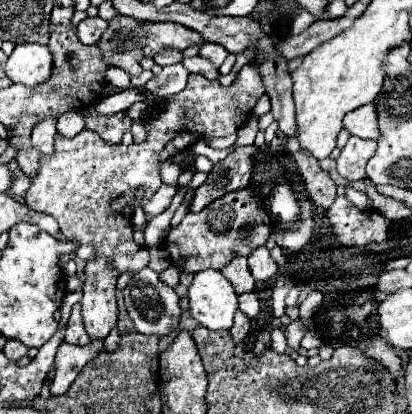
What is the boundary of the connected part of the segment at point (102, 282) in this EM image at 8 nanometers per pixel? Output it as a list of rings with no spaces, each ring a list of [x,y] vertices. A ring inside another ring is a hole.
[[[250,62],[242,66],[238,72],[238,78],[230,86],[222,86],[218,80],[208,80],[202,74],[190,74],[188,84],[182,92],[162,98],[166,104],[158,114],[150,114],[144,118],[144,124],[150,124],[146,130],[146,140],[140,144],[116,144],[110,146],[106,144],[94,130],[84,128],[78,136],[66,138],[62,134],[54,136],[54,152],[52,154],[42,154],[40,158],[40,168],[30,180],[30,188],[24,194],[24,202],[28,208],[52,214],[56,222],[60,224],[60,230],[66,238],[76,240],[78,244],[92,244],[96,248],[96,258],[86,260],[86,280],[84,280],[84,294],[82,294],[82,318],[86,332],[90,338],[106,338],[108,332],[116,326],[118,320],[118,308],[116,308],[116,280],[124,272],[138,272],[148,266],[148,250],[140,244],[134,242],[134,224],[132,224],[132,212],[134,206],[144,206],[154,192],[160,188],[160,166],[166,160],[172,160],[178,152],[184,148],[192,146],[194,140],[204,138],[204,142],[210,142],[214,138],[230,136],[236,132],[250,116],[256,100],[264,94],[262,86],[262,76],[260,76],[260,66],[258,62]],[[142,190],[142,196],[136,198],[136,192]]]

